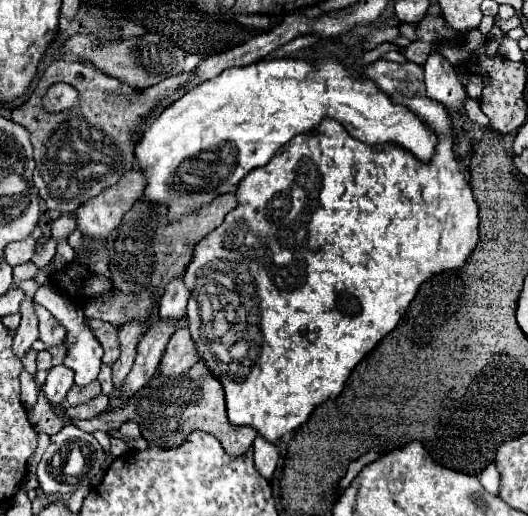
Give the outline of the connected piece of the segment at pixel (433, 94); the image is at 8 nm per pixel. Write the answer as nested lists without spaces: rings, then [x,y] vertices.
[[[432,53],[424,65],[424,83],[428,99],[440,103],[448,111],[460,111],[464,107],[466,91],[458,81],[458,75],[450,61]]]

